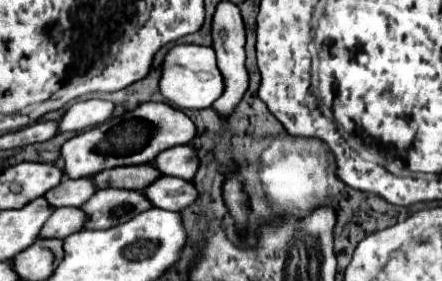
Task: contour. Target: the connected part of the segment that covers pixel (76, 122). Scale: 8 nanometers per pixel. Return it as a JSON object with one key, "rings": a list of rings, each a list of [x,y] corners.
{"rings":[[[83,100],[75,102],[59,120],[57,134],[63,132],[83,132],[103,124],[113,114],[113,104],[105,100]]]}

